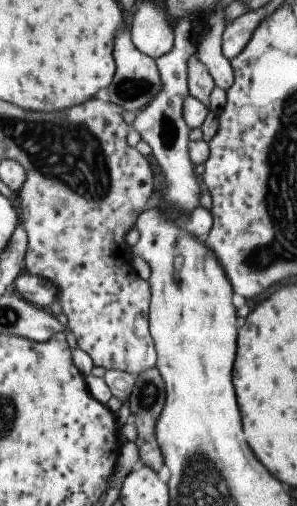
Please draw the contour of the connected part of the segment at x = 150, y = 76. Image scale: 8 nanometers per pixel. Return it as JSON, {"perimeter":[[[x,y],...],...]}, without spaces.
{"perimeter":[[[128,31],[118,32],[114,36],[112,60],[116,64],[116,72],[112,76],[110,86],[106,88],[106,91],[108,91],[108,101],[116,104],[116,106],[120,106],[124,111],[132,111],[137,114],[144,106],[150,104],[150,100],[154,100],[154,96],[162,88],[155,60],[136,50],[132,45]]]}

